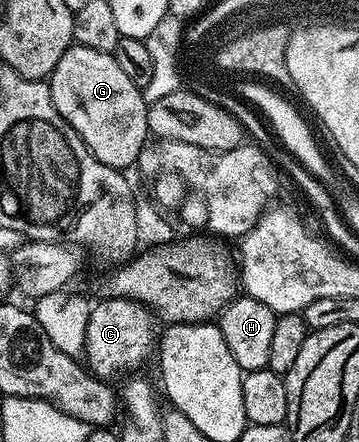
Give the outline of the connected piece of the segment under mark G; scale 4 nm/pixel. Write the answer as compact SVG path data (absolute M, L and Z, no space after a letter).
M75 44L69 46L52 69L48 87L54 108L58 108L60 115L82 136L95 158L119 171L123 171L124 166L137 165L150 138L149 105L144 102L142 90L126 76L112 54Z

